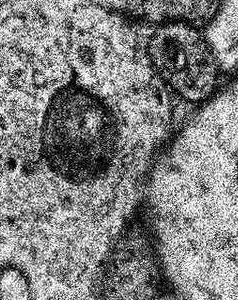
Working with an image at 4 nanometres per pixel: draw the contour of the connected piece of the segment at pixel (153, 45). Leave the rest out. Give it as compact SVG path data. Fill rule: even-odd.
M169 20L166 24L153 27L151 31L152 37L147 37L146 47L152 65L179 99L181 96L189 100L189 105L195 106L221 87L219 64L214 60L205 33L197 25L187 24L184 20Z

